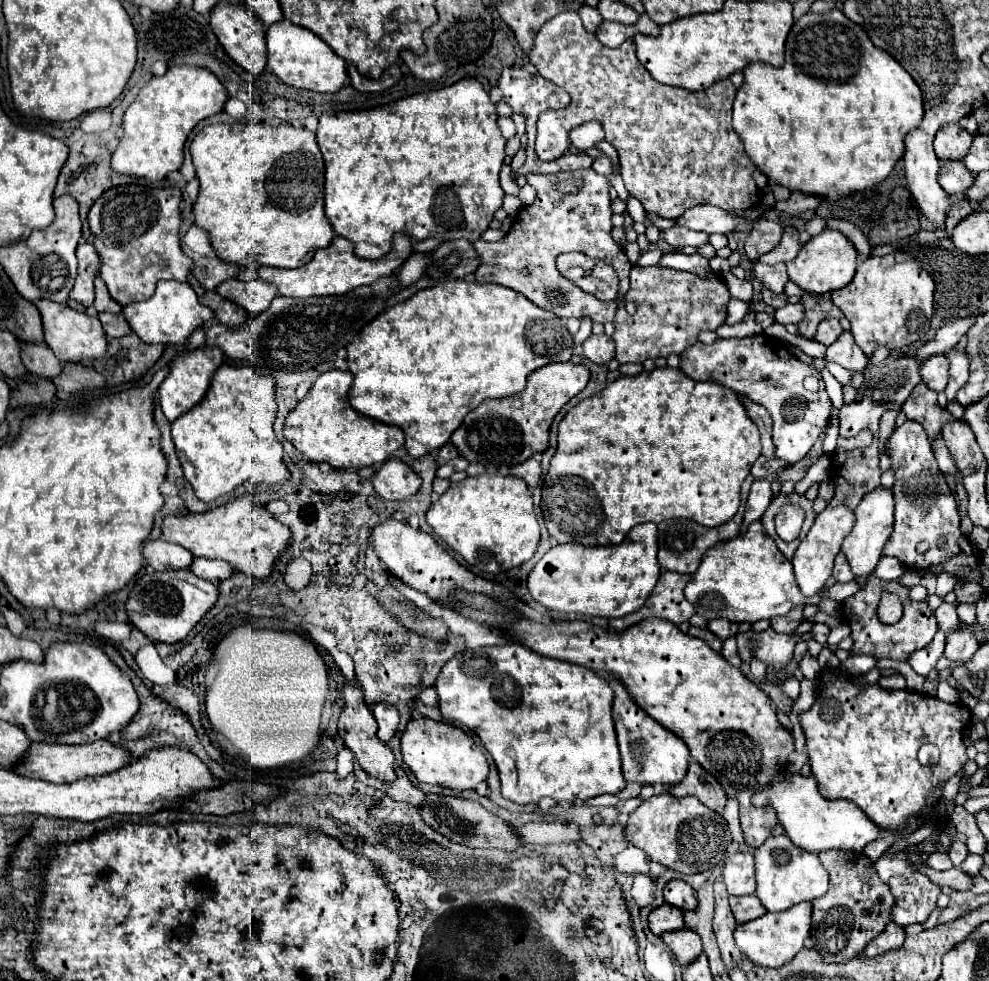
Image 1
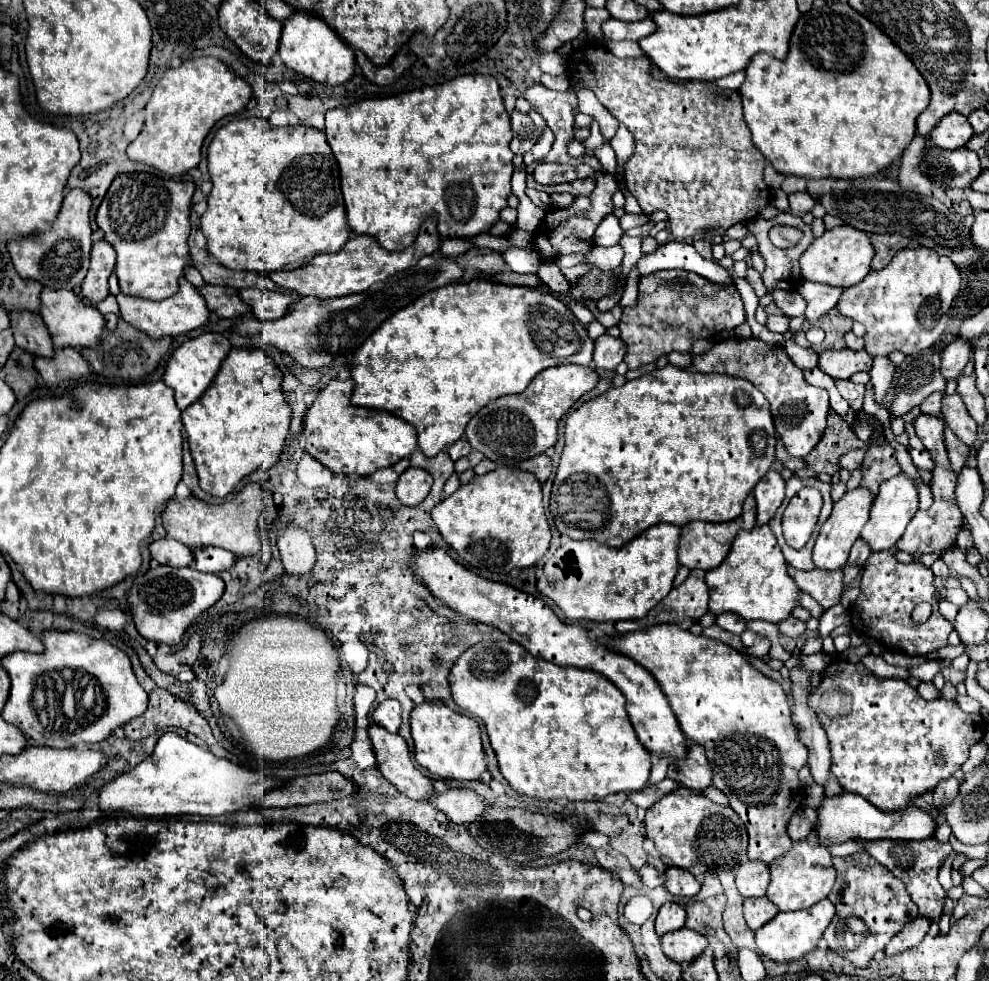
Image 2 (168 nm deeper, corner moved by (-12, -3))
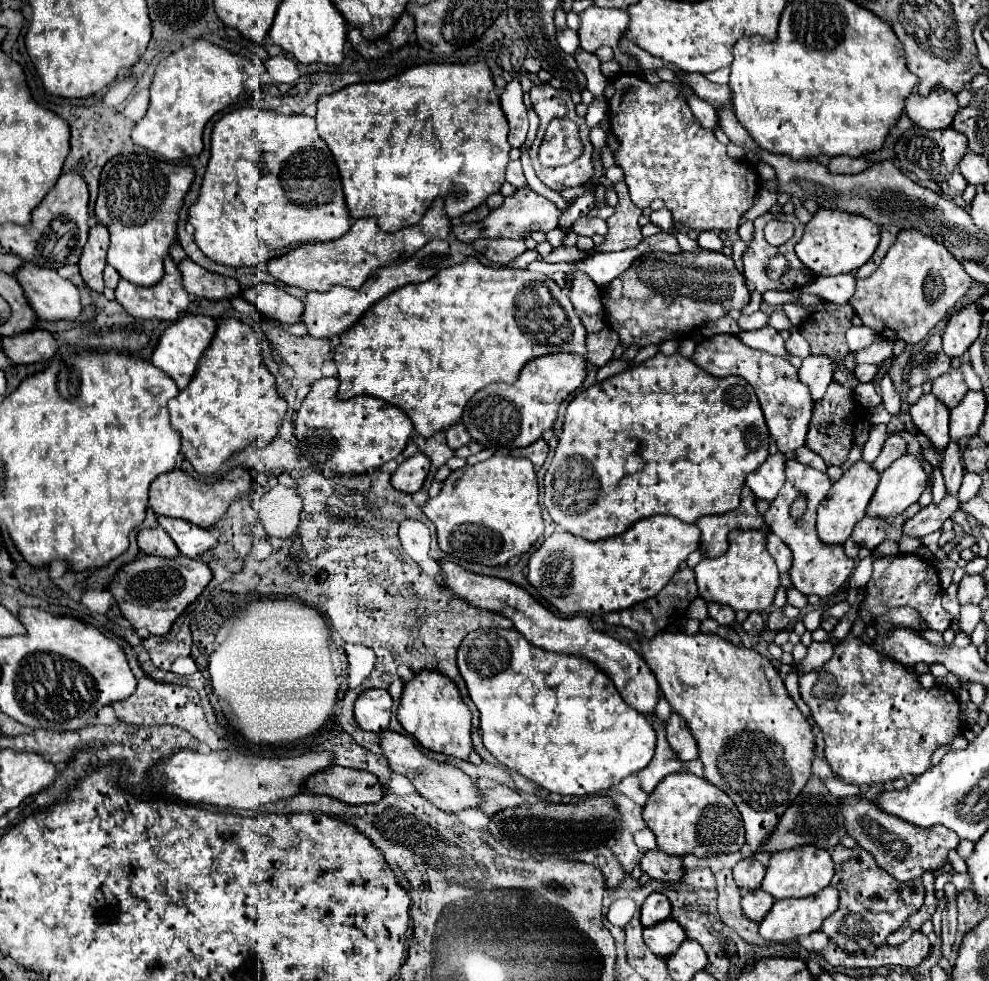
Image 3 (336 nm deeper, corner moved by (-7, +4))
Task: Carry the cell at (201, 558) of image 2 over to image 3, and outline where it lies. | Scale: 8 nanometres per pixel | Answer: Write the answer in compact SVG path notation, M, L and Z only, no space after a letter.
M157 516L157 522L173 538L179 552L189 556L189 558L199 558L203 552L211 550L215 546L215 542L217 542L213 530L195 528L195 524L187 524L187 520Z

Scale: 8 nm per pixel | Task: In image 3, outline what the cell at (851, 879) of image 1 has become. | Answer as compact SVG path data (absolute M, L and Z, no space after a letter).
M837 846L833 850L835 876L833 888L839 888L839 912L823 922L823 932L845 952L855 954L867 950L867 946L883 946L887 936L895 932L911 914L915 914L925 900L925 888L921 880L907 884L897 882L891 874L875 864L875 858L865 848Z

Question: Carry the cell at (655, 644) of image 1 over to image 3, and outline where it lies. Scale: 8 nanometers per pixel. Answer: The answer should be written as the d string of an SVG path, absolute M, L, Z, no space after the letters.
M679 632L657 634L653 640L643 642L641 652L657 676L663 696L689 726L699 748L705 778L721 788L737 804L747 830L747 846L751 850L759 848L777 826L787 802L791 802L791 798L801 792L811 776L815 740L809 720L787 694L777 668L755 650L735 646L713 634L685 636Z

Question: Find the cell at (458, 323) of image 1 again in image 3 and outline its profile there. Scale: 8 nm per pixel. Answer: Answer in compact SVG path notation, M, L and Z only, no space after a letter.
M469 256L463 264L455 264L451 268L445 268L443 272L437 272L431 280L427 280L423 284L407 284L407 288L397 288L391 296L385 296L383 300L379 300L379 304L373 304L363 314L363 320L359 320L359 324L355 324L355 328L349 328L349 332L343 332L343 336L339 336L341 344L333 350L333 362L337 366L337 378L339 378L339 398L349 400L359 394L381 398L381 400L401 408L411 418L415 430L421 436L433 436L435 432L447 430L449 426L459 422L465 404L469 402L469 398L477 390L485 388L491 382L505 382L505 384L515 382L521 368L529 360L543 356L543 354L555 354L555 352L573 352L573 354L585 356L585 352L587 352L585 338L587 338L587 332L585 332L581 318L577 316L577 312L569 300L569 294L563 288L559 288L547 274L539 274L539 272L531 272L531 270L515 270L515 268L489 268L489 266L483 266L477 258Z

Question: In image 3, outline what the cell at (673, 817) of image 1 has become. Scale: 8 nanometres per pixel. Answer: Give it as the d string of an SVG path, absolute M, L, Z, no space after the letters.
M691 772L665 776L655 792L649 794L643 820L657 836L659 848L675 856L693 854L697 858L709 858L739 852L745 844L745 828L735 802L723 790Z

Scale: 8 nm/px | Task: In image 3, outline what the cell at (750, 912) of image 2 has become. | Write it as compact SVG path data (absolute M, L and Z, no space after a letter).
M757 888L755 892L751 892L751 890L743 892L741 906L743 906L743 912L747 914L747 918L751 918L753 922L761 922L773 904L775 904L775 898L767 892L763 892L761 888Z

